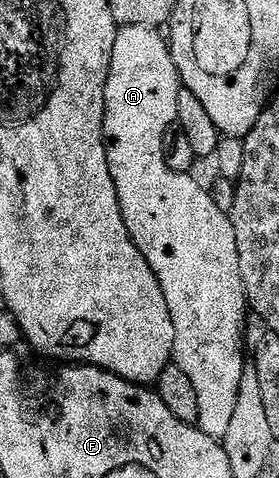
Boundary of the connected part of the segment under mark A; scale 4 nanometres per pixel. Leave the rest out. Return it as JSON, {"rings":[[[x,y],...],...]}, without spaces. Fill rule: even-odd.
{"rings":[[[121,26],[117,29],[114,40],[114,56],[110,60],[110,72],[104,89],[104,137],[108,143],[108,163],[110,164],[110,176],[114,176],[114,188],[118,192],[118,204],[122,208],[122,220],[126,220],[126,228],[142,256],[146,256],[146,264],[154,272],[158,284],[162,288],[162,296],[166,296],[166,308],[170,308],[170,320],[174,320],[174,352],[173,363],[186,372],[186,377],[194,383],[194,393],[198,396],[198,420],[195,425],[200,427],[206,436],[223,440],[229,431],[230,420],[233,419],[234,408],[238,403],[239,384],[242,382],[243,368],[246,363],[244,357],[244,310],[246,314],[246,295],[240,265],[238,264],[238,244],[234,236],[234,224],[231,217],[214,204],[211,193],[204,190],[195,182],[192,174],[176,174],[170,168],[166,168],[166,160],[162,156],[162,136],[171,126],[176,125],[178,116],[178,96],[182,89],[182,83],[178,76],[178,68],[172,59],[169,43],[160,35],[159,29],[151,30],[141,26]]]}

